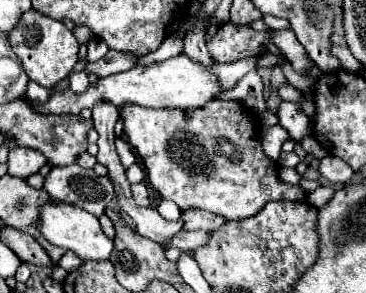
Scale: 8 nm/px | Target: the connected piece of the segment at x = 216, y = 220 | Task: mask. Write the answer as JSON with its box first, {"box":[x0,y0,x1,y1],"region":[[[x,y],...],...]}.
{"box":[181,210,227,232],"region":[[[187,210],[181,214],[181,218],[185,222],[183,226],[185,230],[205,230],[205,232],[215,232],[227,222],[223,216],[217,216],[207,210]]]}

